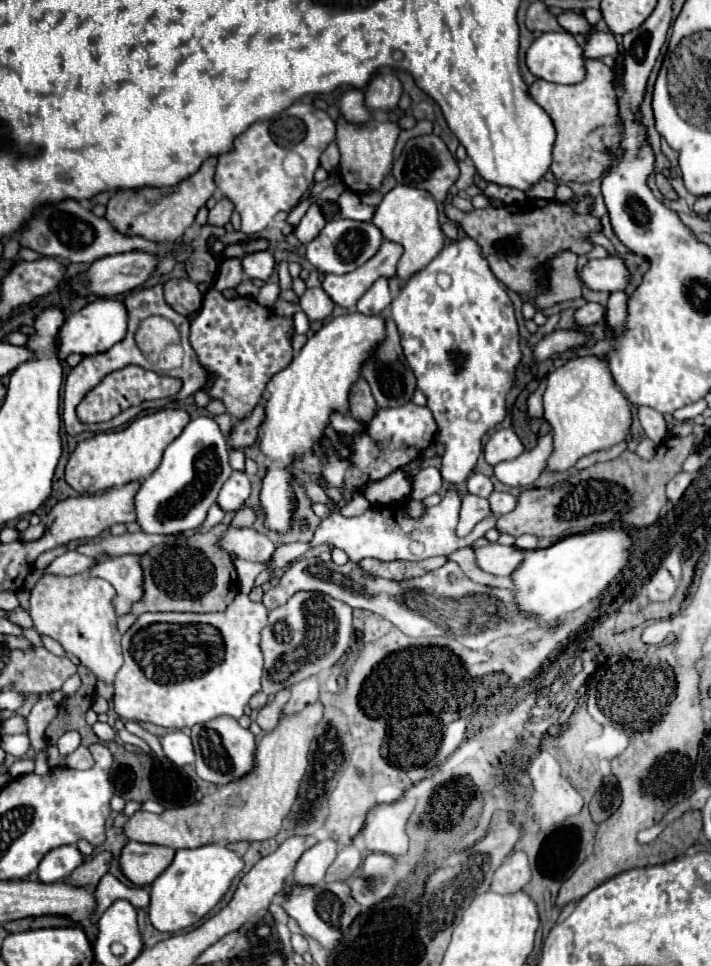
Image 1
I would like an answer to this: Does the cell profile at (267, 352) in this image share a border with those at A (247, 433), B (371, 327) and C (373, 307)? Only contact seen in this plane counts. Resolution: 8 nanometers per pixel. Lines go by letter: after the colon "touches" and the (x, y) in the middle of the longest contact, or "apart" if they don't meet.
A: touches (249, 412)
B: touches (275, 374)
C: apart

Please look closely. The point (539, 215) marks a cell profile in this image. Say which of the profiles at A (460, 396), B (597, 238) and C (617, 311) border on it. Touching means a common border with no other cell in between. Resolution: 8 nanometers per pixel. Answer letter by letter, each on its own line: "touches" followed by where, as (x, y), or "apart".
A: touches (485, 259)
B: touches (589, 239)
C: apart

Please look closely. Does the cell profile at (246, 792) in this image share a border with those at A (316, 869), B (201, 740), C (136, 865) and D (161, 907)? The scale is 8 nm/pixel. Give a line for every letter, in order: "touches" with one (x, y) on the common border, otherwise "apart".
A: apart
B: touches (248, 773)
C: touches (153, 844)
D: touches (203, 846)

